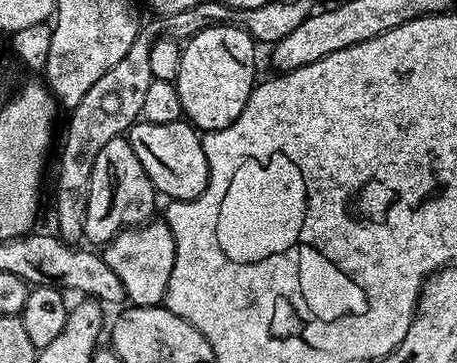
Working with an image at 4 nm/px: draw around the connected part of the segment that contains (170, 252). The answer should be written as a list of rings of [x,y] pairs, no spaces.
[[[151,220],[129,230],[121,230],[101,251],[102,259],[120,276],[127,299],[136,306],[163,305],[172,264],[176,260],[176,244],[165,220]]]

